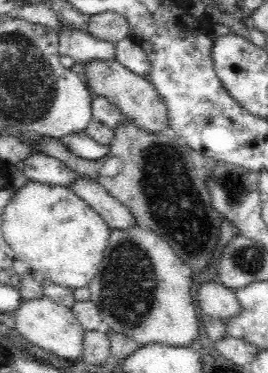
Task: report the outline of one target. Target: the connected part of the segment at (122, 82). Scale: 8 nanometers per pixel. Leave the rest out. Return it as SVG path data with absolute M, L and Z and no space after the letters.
M117 59L115 61L91 61L83 65L85 83L89 85L89 91L95 97L105 97L109 103L117 105L123 119L129 119L139 129L145 129L149 133L163 133L169 131L169 115L167 105L157 93L157 89L149 83L147 77L139 77L125 69Z

